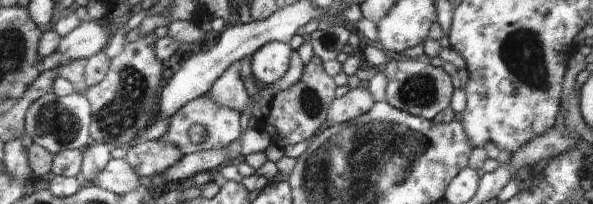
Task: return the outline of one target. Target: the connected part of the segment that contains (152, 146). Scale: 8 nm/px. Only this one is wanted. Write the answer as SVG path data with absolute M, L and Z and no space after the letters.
M149 140L143 144L133 144L126 148L126 160L137 176L148 177L162 175L165 170L169 170L173 164L183 158L183 152L175 147L175 144L160 140Z

